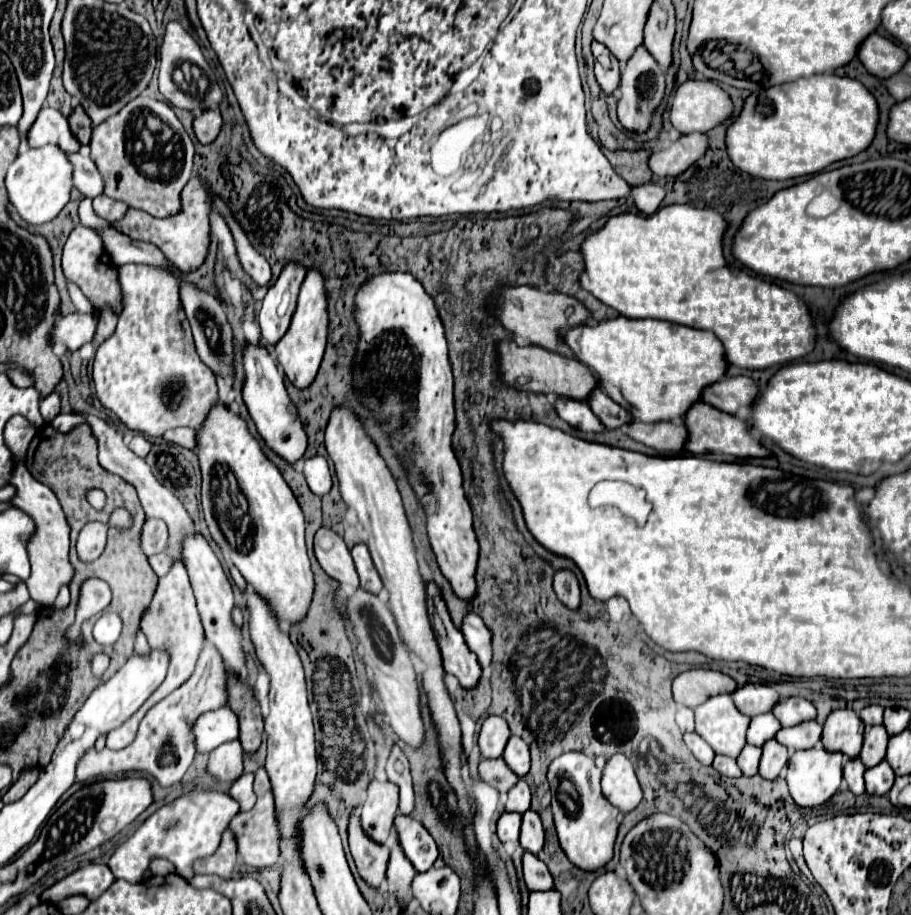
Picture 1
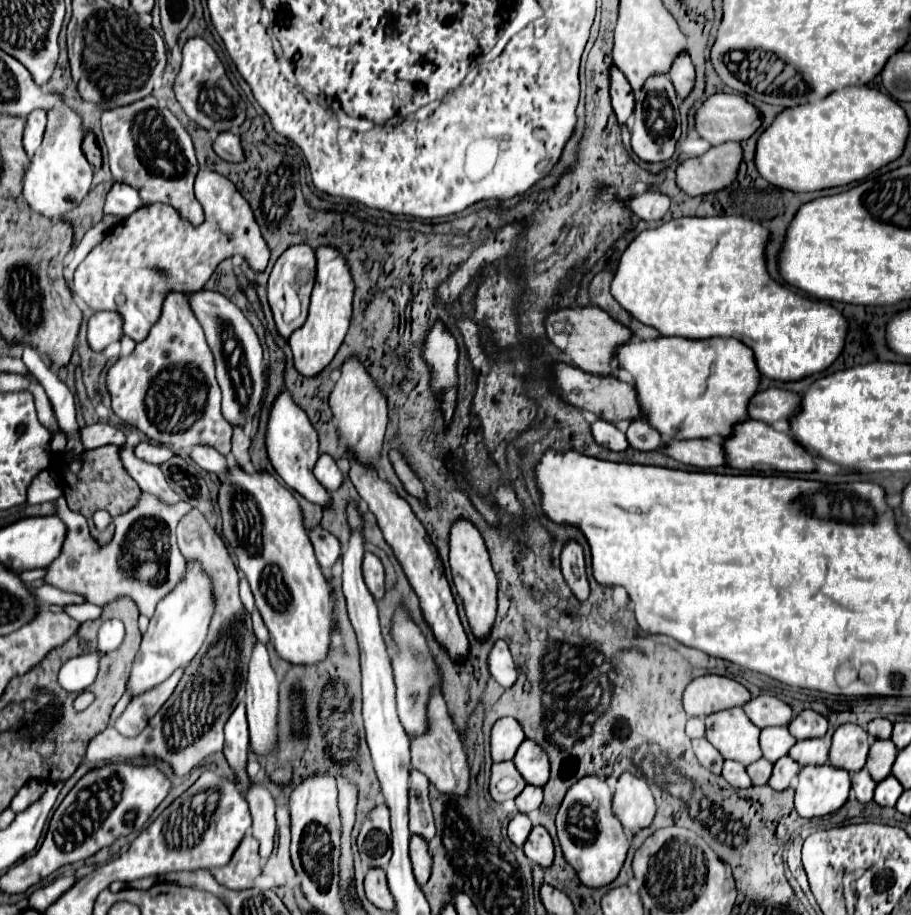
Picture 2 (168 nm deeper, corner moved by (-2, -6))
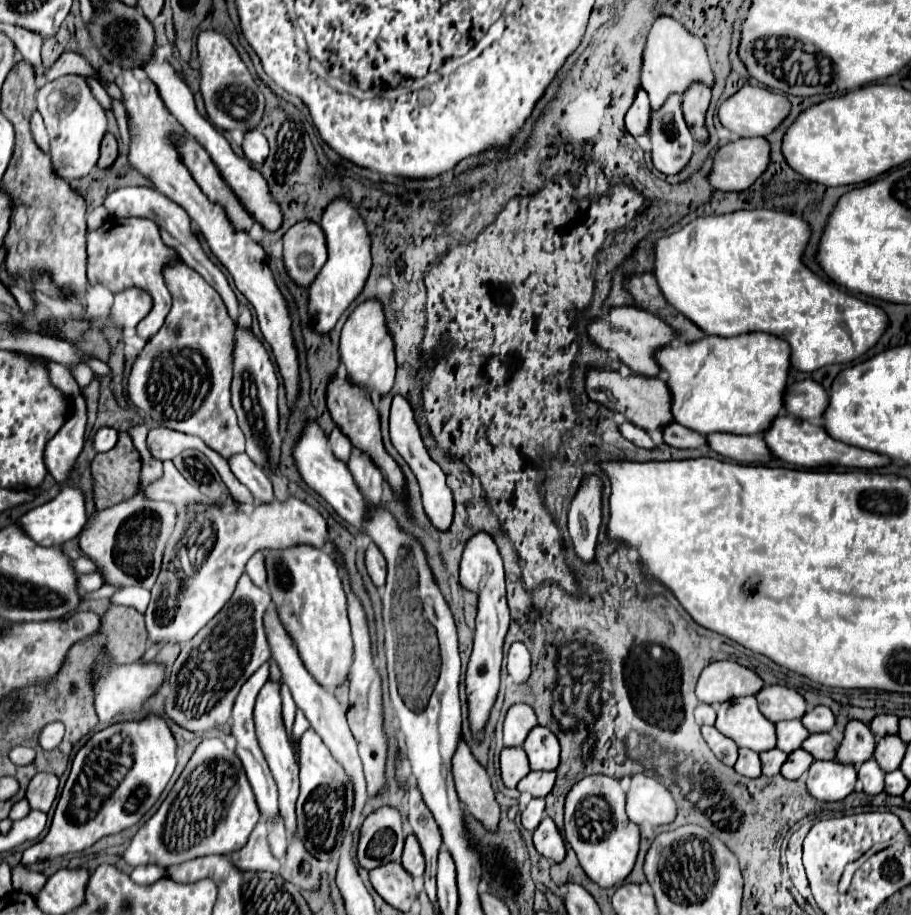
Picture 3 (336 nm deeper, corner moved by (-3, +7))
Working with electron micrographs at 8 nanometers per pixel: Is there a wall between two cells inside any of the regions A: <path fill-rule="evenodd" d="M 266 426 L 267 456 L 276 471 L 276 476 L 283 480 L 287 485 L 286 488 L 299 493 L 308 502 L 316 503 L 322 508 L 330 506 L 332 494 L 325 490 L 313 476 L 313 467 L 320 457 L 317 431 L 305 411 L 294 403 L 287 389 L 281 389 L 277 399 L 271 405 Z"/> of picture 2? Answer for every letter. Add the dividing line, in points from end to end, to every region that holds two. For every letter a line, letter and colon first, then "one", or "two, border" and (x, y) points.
A: one

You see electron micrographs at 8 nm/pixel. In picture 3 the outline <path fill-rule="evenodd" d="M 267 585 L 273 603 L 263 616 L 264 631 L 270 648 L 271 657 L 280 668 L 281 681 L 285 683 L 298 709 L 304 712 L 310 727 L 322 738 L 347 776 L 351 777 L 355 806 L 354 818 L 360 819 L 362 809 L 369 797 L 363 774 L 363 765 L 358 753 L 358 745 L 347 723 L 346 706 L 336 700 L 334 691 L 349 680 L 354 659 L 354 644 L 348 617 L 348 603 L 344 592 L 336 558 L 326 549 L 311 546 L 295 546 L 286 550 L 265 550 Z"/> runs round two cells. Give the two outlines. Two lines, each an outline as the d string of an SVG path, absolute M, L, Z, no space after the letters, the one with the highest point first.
M295 546L286 550L265 550L267 585L306 670L323 688L335 691L349 680L354 644L348 617L348 603L336 558L326 549Z
M271 604L270 607L265 610L263 625L264 631L266 631L266 638L272 660L276 662L278 668L280 668L280 672L282 672L281 681L290 688L296 706L304 712L303 714L306 715L310 727L322 738L324 744L328 746L336 761L339 762L339 765L343 766L343 770L346 771L347 776L351 777L351 784L354 790L353 794L355 795L353 815L354 818L360 819L362 809L365 808L364 805L369 797L367 796L367 787L363 774L362 761L358 753L358 745L348 727L346 706L336 700L333 691L320 686L320 684L312 678L309 671L306 670L296 645L294 645L294 640L292 640L285 626L283 626L282 619L279 618L275 605Z

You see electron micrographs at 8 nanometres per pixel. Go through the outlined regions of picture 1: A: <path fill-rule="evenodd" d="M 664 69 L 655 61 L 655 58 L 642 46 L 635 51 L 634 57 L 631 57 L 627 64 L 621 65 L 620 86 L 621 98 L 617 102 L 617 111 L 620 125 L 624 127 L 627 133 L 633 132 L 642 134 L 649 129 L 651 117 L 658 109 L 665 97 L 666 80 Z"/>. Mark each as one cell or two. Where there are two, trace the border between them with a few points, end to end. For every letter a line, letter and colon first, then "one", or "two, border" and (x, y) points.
A: one

